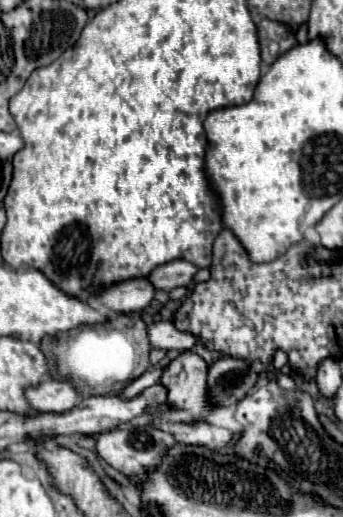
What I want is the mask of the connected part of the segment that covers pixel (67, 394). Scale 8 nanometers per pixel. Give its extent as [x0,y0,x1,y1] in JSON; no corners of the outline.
[26,376,82,414]

